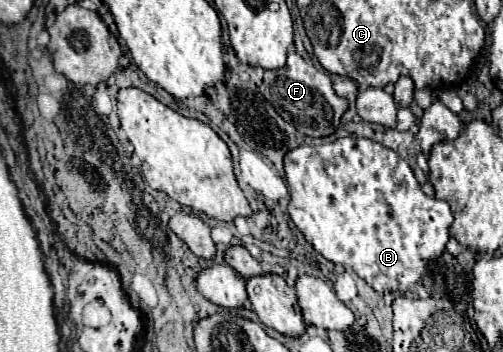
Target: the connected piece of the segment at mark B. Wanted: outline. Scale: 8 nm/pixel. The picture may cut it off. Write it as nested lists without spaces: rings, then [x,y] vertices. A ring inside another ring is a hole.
[[[344,137],[338,139],[334,143],[326,143],[326,145],[300,145],[296,149],[292,149],[286,157],[284,157],[284,169],[286,169],[286,181],[290,187],[290,205],[288,205],[288,213],[294,221],[294,225],[302,231],[304,239],[320,253],[324,255],[328,261],[332,261],[334,265],[342,265],[342,267],[350,267],[360,279],[364,279],[378,295],[384,293],[408,293],[414,289],[416,283],[420,283],[426,273],[428,273],[428,263],[432,259],[438,259],[444,251],[446,251],[446,243],[450,239],[450,225],[454,221],[450,205],[446,201],[440,201],[436,197],[430,197],[422,191],[418,179],[414,177],[410,165],[392,149],[372,141],[372,139],[364,139],[364,137]]]

